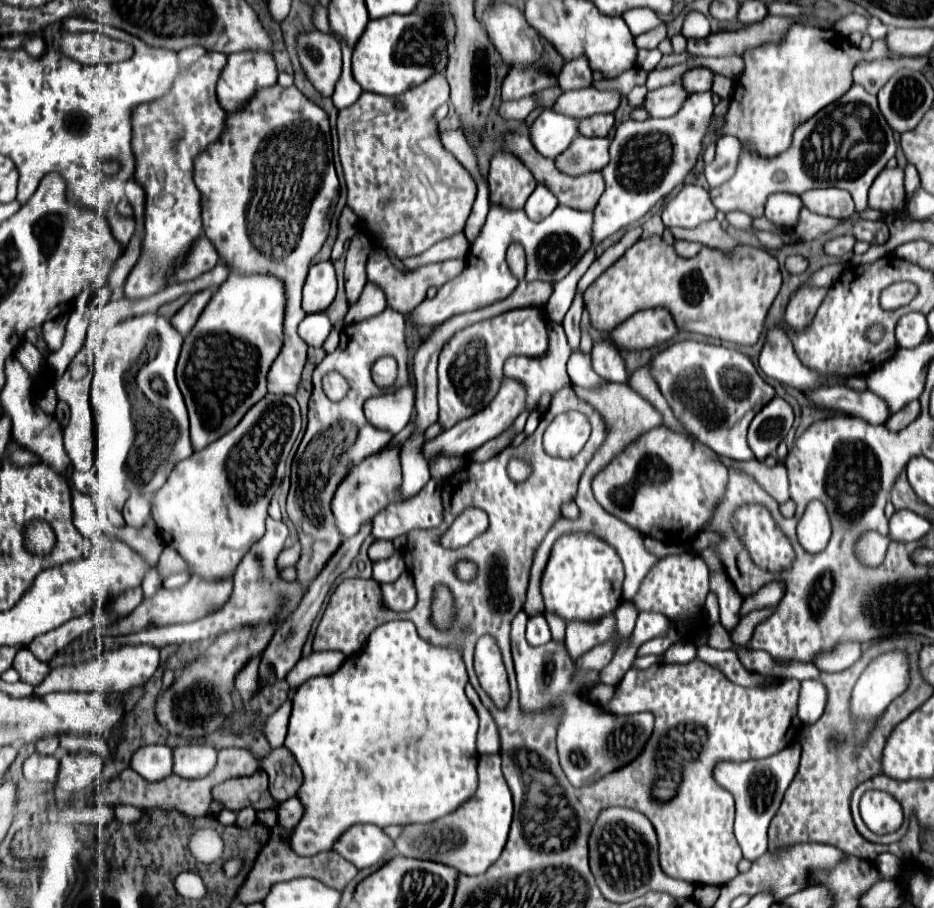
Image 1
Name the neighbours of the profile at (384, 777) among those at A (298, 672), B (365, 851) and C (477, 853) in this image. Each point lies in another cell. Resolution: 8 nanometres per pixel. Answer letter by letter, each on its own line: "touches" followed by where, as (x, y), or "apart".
A: touches (324, 674)
B: touches (353, 826)
C: touches (456, 808)

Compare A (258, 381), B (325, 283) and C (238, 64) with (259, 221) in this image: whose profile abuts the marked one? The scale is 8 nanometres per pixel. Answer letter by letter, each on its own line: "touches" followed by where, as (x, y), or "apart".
A: touches (283, 319)
B: touches (302, 290)
C: touches (253, 98)

